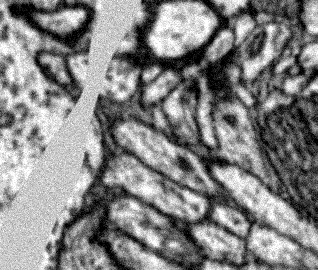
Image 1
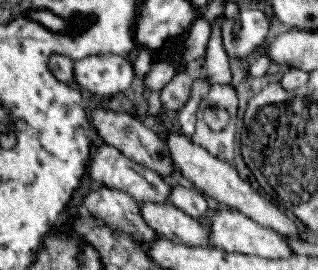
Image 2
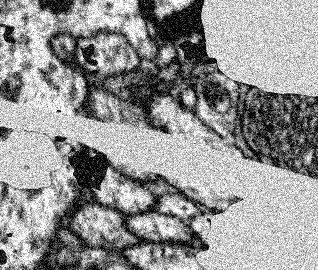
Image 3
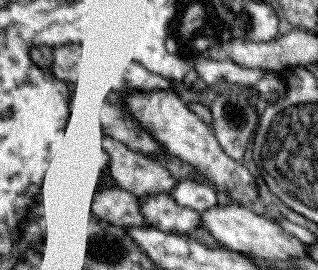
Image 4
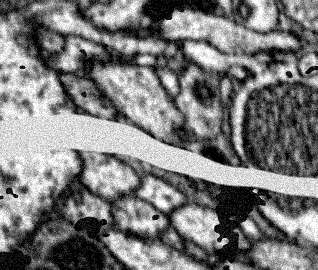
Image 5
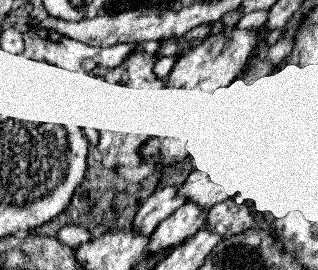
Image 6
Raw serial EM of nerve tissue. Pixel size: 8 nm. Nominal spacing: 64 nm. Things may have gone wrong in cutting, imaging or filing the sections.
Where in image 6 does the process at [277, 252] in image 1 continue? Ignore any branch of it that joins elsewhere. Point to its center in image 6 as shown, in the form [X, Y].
[113, 255]

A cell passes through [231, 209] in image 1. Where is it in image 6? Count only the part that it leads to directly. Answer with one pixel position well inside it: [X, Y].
[161, 204]

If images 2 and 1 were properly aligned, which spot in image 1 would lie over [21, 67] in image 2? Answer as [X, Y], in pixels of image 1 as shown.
[11, 63]

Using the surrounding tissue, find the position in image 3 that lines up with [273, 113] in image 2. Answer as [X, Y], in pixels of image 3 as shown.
[276, 103]

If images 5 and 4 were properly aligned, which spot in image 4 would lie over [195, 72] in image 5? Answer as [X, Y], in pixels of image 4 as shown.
[221, 94]

